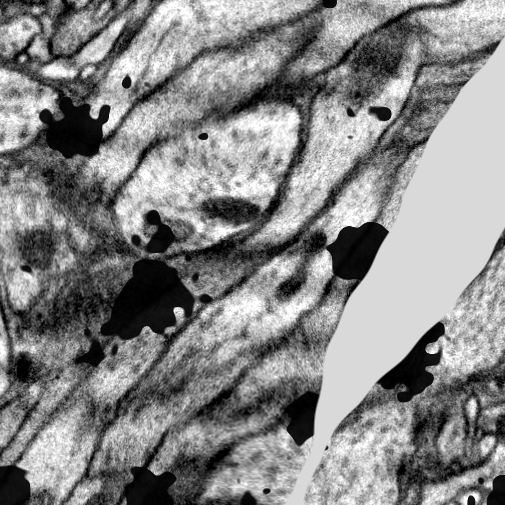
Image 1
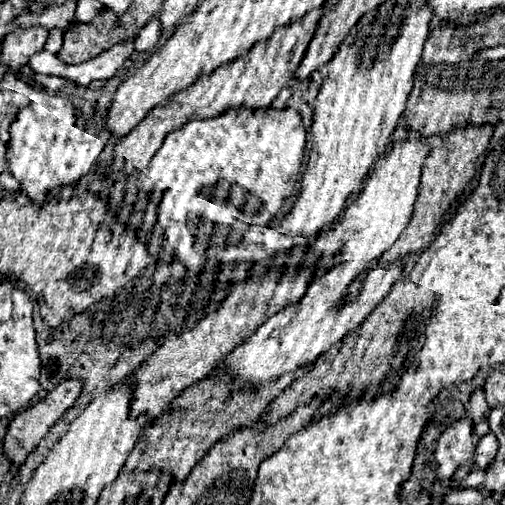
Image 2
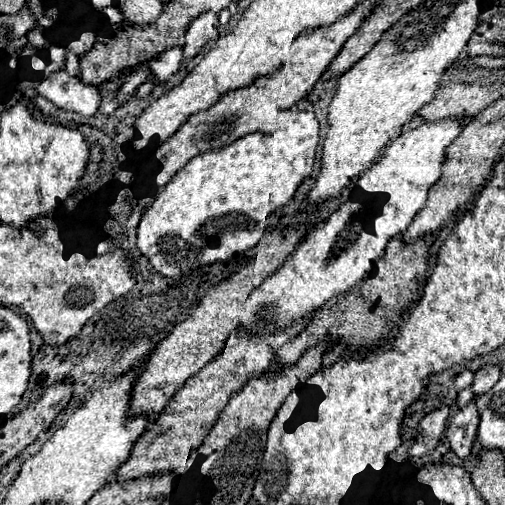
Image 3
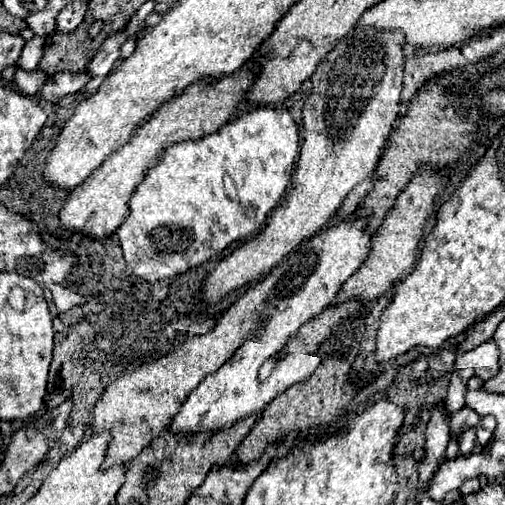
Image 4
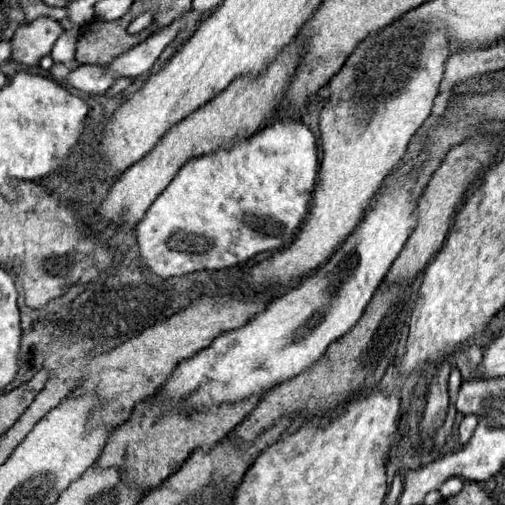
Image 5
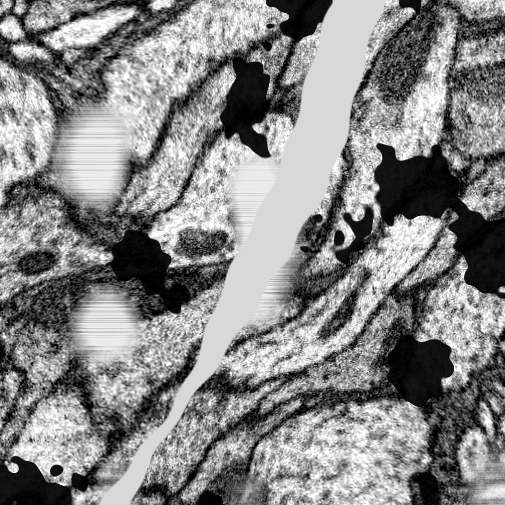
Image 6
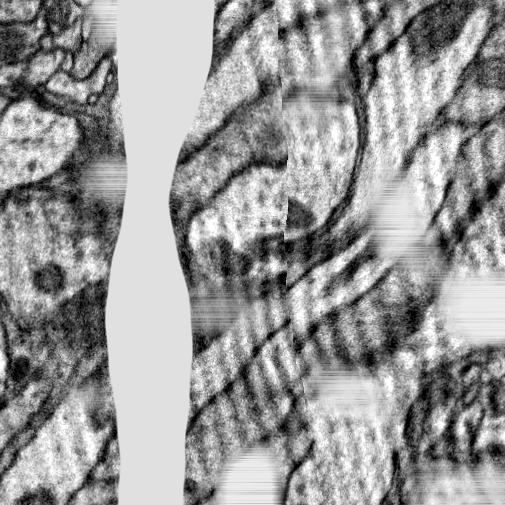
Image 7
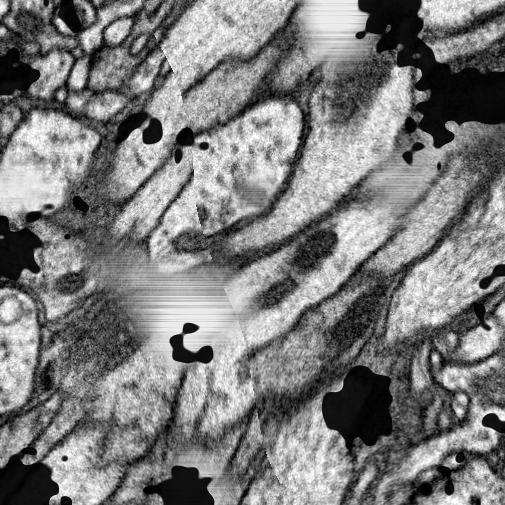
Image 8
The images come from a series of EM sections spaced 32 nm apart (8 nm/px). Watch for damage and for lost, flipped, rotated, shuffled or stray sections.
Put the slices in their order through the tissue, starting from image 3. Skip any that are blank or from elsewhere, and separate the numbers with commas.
3, 7, 2, 6, 1, 5, 8, 4

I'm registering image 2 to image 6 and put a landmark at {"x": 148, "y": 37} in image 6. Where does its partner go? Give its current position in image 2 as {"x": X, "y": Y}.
{"x": 140, "y": 68}

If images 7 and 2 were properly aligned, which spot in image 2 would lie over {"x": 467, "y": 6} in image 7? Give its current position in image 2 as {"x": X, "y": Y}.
{"x": 412, "y": 5}

